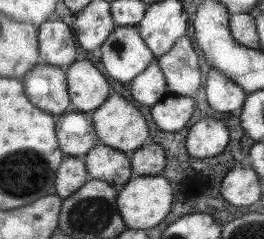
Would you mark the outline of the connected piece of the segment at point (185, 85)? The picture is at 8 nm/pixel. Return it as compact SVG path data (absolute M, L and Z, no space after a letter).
M185 34L176 39L172 48L157 57L156 61L164 75L168 94L186 97L196 94L202 74L198 67L198 54Z

